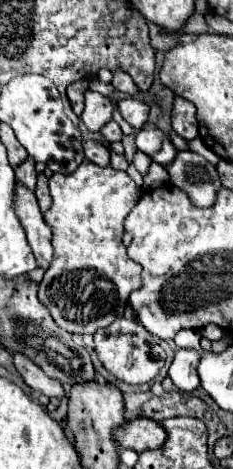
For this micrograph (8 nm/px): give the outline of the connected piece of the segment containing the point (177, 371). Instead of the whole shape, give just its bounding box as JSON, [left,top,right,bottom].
[168,349,200,391]

